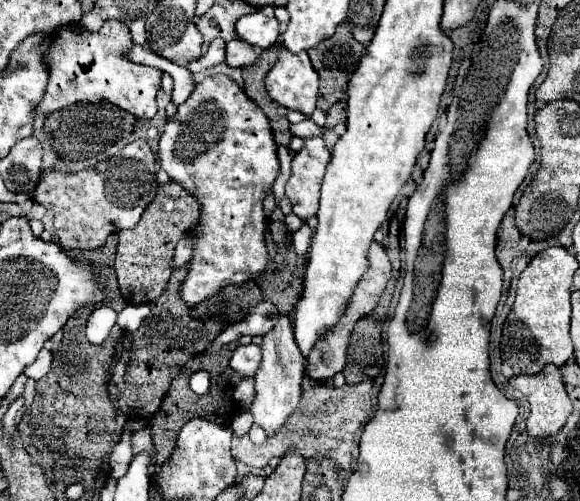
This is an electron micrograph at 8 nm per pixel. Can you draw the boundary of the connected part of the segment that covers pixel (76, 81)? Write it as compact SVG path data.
M107 19L99 31L77 29L71 25L61 27L51 37L47 49L47 73L49 85L45 99L37 105L33 119L45 119L67 105L79 101L107 101L115 107L131 113L133 117L151 119L157 113L155 95L161 89L163 71L147 65L133 63L127 53L135 45L129 27L119 19Z

